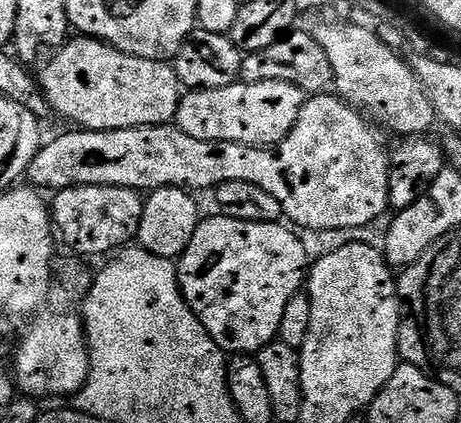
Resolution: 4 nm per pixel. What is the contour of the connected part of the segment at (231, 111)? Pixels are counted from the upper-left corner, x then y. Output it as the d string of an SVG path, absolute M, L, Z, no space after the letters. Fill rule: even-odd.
M284 80L237 81L228 87L191 90L181 95L176 125L196 140L215 144L278 146L300 120L308 95Z

